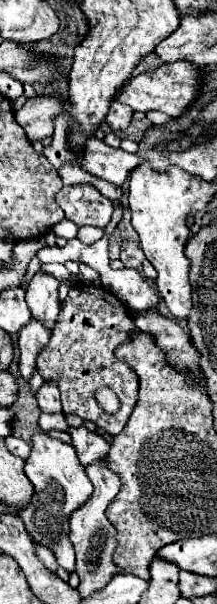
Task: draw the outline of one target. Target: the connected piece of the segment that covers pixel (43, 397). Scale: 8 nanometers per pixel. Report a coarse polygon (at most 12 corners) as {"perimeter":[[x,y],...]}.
{"perimeter":[[54,383],[36,393],[40,411],[62,413],[60,393]]}

